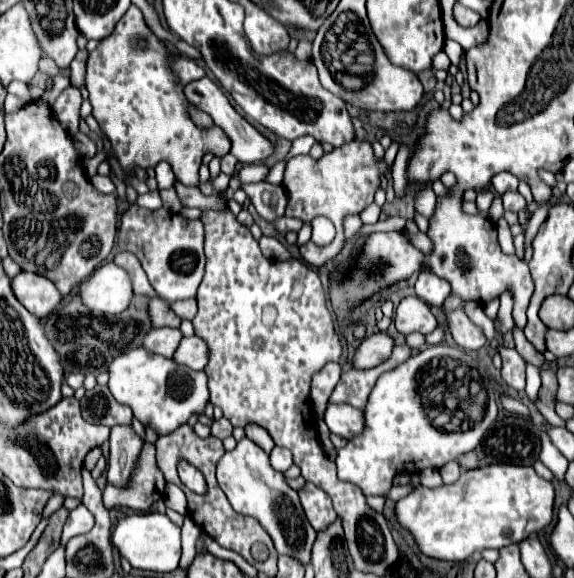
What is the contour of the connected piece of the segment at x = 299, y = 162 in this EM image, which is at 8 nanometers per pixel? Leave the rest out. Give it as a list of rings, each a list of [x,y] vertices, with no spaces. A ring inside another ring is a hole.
[[[352,140],[340,148],[334,148],[330,154],[324,154],[322,160],[312,160],[310,156],[296,156],[286,164],[284,172],[284,188],[288,194],[286,216],[300,218],[302,222],[310,222],[314,216],[326,216],[336,226],[336,238],[328,246],[318,246],[314,242],[306,242],[300,246],[300,254],[306,264],[326,264],[338,256],[344,248],[344,218],[348,214],[360,214],[366,206],[374,202],[374,194],[380,188],[380,178],[388,172],[386,160],[378,160],[372,152],[370,142]]]

